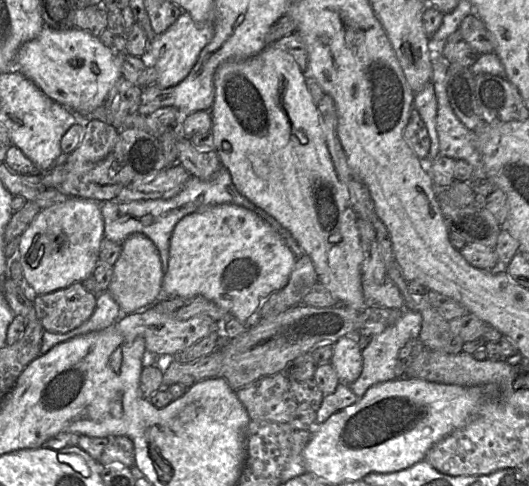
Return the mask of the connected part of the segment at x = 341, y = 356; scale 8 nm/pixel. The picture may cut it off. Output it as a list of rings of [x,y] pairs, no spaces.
[[[344,336],[334,342],[330,364],[335,369],[340,383],[350,385],[355,382],[363,369],[363,357],[356,340]]]

